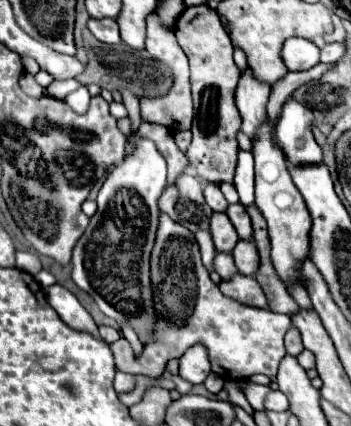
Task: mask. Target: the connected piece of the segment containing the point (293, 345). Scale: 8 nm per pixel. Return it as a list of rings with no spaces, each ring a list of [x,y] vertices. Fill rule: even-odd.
[[[290,328],[288,334],[286,334],[286,352],[288,352],[290,356],[298,356],[302,350],[304,350],[304,346],[302,346],[300,332],[298,332],[296,328]]]

